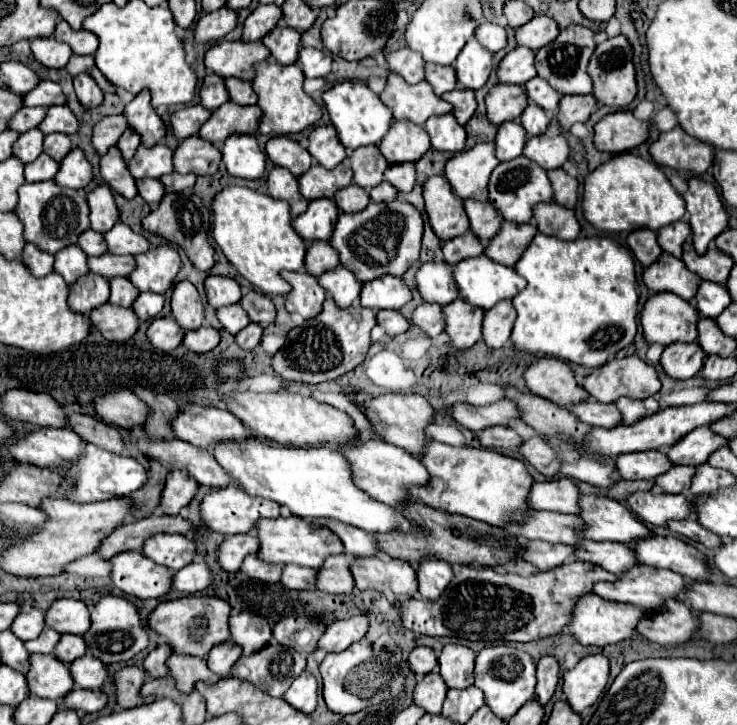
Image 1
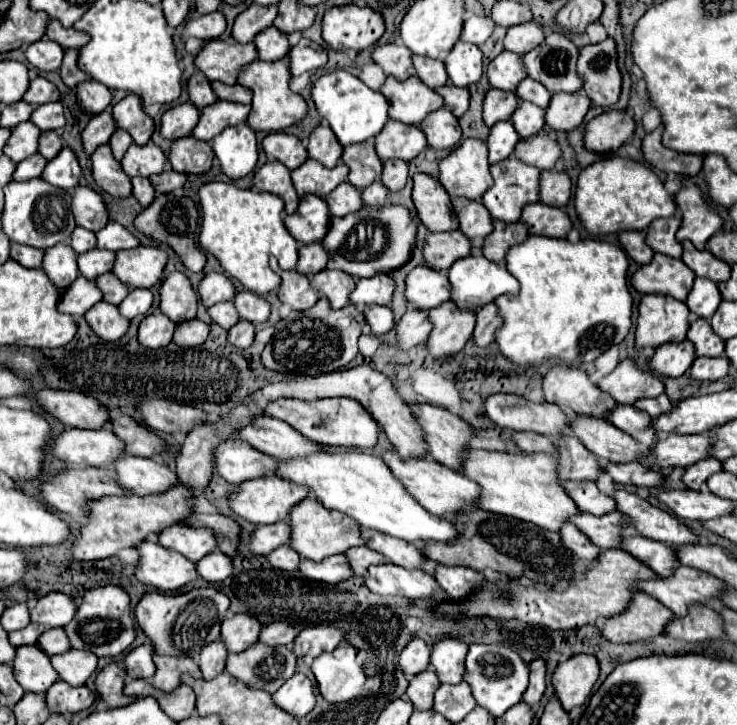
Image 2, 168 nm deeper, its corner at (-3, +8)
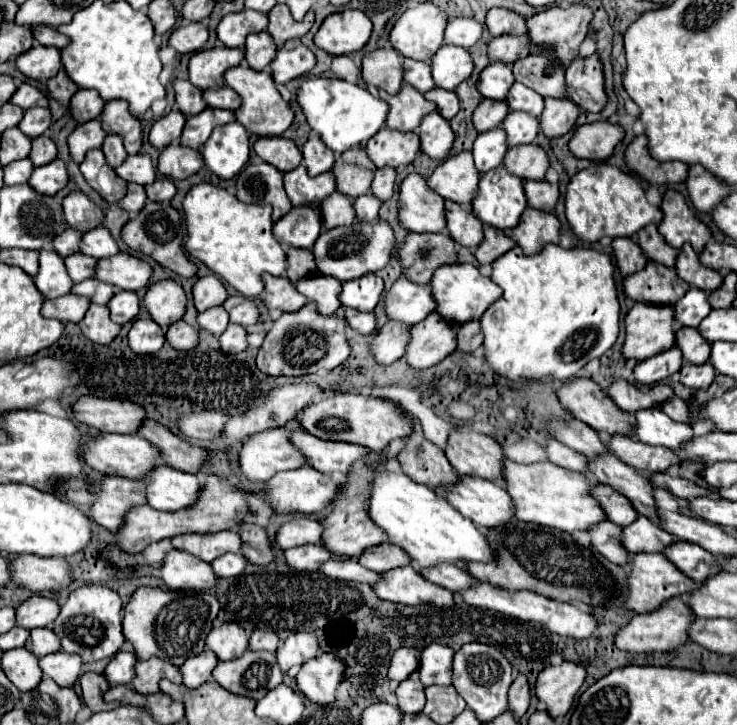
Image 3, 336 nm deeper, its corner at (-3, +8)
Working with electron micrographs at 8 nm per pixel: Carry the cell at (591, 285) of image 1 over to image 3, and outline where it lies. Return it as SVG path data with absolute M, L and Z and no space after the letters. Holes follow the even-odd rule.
M547 244L541 252L533 254L533 256L527 256L523 252L523 248L515 246L511 252L503 254L499 260L495 260L493 264L493 274L491 274L491 280L495 284L501 286L503 290L503 296L493 302L485 314L481 316L481 330L485 334L485 358L487 358L487 364L501 376L507 376L509 380L519 380L519 378L533 378L533 380L541 380L541 378L551 378L551 380L569 380L573 378L589 360L593 358L599 358L603 356L617 340L619 336L619 318L621 318L621 306L619 306L619 300L617 300L617 286L615 286L615 266L611 262L611 258L605 254L605 252L599 252L599 250L593 250L593 248L561 248L559 244Z

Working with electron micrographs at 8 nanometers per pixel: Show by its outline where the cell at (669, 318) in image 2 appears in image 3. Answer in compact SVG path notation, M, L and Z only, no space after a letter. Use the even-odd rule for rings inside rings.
M635 302L625 316L625 328L625 358L645 360L675 344L675 310L673 306Z

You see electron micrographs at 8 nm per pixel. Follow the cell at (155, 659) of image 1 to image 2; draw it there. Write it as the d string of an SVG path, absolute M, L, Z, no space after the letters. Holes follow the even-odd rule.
M151 642L133 648L125 660L123 666L127 668L129 678L151 678L155 674L155 664L153 664L153 648Z

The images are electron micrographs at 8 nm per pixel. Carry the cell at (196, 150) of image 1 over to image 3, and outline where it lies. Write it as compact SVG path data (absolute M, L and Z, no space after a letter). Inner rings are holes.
M173 142L165 150L161 150L157 168L161 174L173 178L173 180L183 180L189 178L191 174L199 172L203 168L203 156L195 148L181 146Z

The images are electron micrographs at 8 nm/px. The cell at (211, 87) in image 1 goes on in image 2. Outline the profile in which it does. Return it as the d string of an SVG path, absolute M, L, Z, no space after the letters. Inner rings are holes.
M195 72L187 80L187 92L189 92L189 102L195 104L197 108L205 108L207 104L213 104L217 100L215 92L211 90L209 80L201 72Z

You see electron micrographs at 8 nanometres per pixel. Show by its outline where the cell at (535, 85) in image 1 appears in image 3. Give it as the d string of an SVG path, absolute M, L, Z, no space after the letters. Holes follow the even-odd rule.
M515 82L507 94L507 104L511 110L523 110L531 112L533 116L541 116L543 112L543 96L539 96L535 90L523 86L521 82Z

